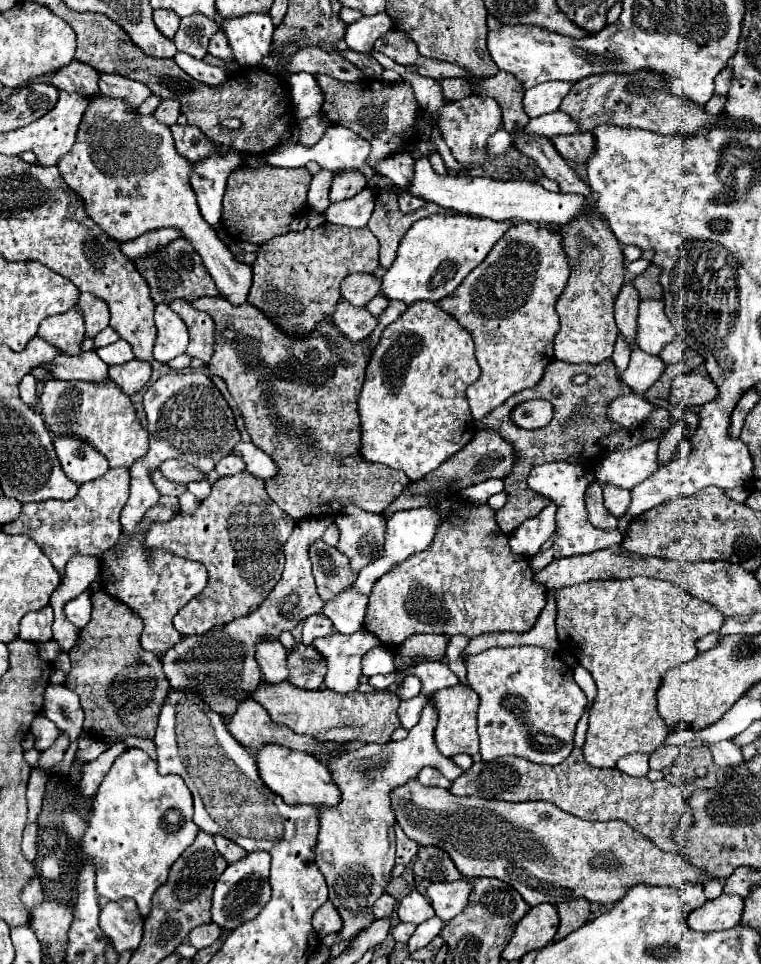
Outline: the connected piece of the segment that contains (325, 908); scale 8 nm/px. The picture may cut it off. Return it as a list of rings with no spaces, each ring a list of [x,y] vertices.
[[[326,901],[316,913],[314,913],[314,919],[312,919],[312,925],[314,925],[314,931],[324,937],[332,931],[340,931],[342,927],[342,919],[340,919],[340,913],[336,911],[336,907],[332,907],[332,901]]]

